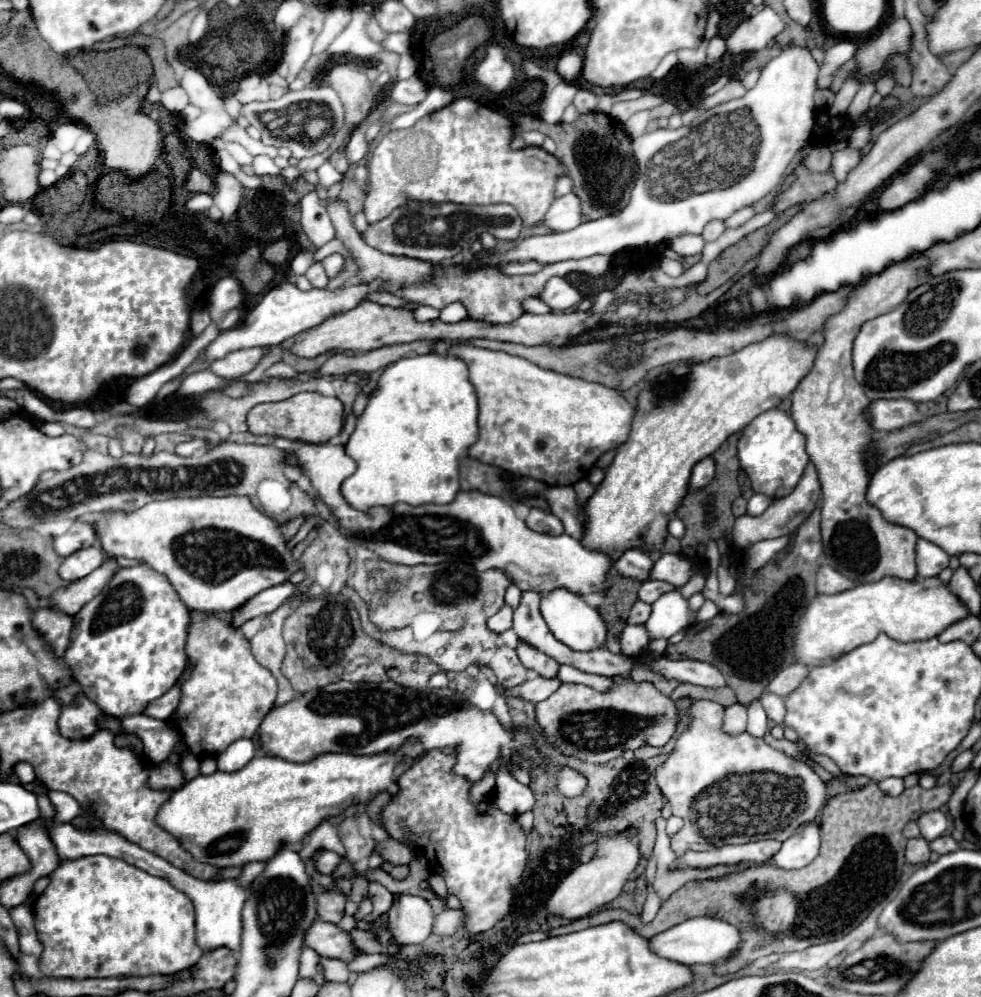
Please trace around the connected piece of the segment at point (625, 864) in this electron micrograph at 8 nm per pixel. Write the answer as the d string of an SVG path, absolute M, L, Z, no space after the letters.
M634 829L626 831L608 831L598 837L596 841L596 851L594 857L588 863L580 863L572 873L568 873L552 891L548 901L544 903L546 911L550 915L562 917L562 919L580 919L586 917L600 907L612 903L620 893L622 887L626 885L630 873L636 869L640 861L640 851L638 851L638 833Z

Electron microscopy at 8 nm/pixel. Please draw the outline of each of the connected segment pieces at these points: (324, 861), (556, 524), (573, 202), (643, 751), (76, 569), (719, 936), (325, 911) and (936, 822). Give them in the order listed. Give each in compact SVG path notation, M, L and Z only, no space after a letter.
M322 851L318 857L316 857L316 869L324 875L330 875L338 865L340 865L342 857L334 851Z
M540 509L530 511L530 515L526 517L526 525L536 533L548 533L548 535L562 535L564 533L562 521L556 515L540 511Z
M578 195L558 197L546 213L544 225L552 231L570 231L582 223L582 205Z
M670 741L666 747L640 747L640 749L634 751L634 757L638 761L644 761L644 759L654 757L654 755L660 755L660 753L670 753L672 747L674 747L674 741Z
M88 547L88 549L80 549L72 553L70 557L66 557L58 573L64 581L78 581L78 579L88 577L102 563L104 563L102 551L98 547Z
M696 917L688 919L664 933L654 935L648 939L650 951L658 957L682 963L682 965L694 965L694 963L716 963L720 959L730 957L738 945L740 945L740 933L736 933L736 927L728 925L726 921L716 921L710 917Z
M322 891L318 895L318 917L322 921L340 923L344 917L344 903L346 897L336 891Z
M928 811L916 823L922 831L922 837L928 841L934 841L936 837L944 835L944 831L948 829L948 819L942 811Z

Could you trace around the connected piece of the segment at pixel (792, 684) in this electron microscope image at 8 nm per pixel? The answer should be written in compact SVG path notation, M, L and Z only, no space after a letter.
M794 663L788 669L782 669L768 685L770 693L776 693L780 697L788 697L790 693L794 693L798 689L798 685L808 677L810 669L806 665Z

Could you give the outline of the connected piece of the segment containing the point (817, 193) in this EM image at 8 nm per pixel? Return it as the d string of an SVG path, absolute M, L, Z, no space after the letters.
M802 165L794 169L798 179L792 183L788 191L782 193L782 197L774 203L772 209L784 211L792 205L808 205L812 201L824 199L826 195L832 195L836 191L836 179L830 173L808 173Z

